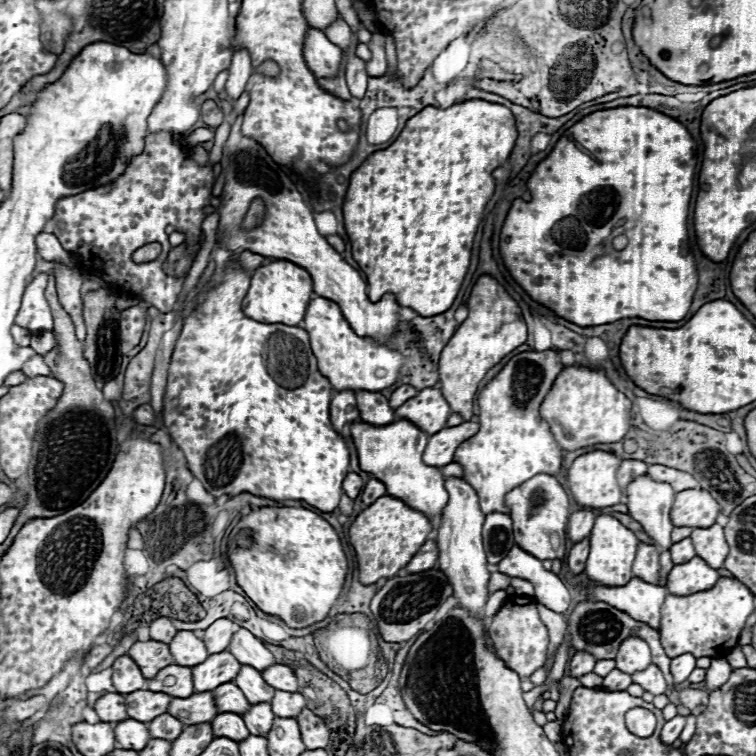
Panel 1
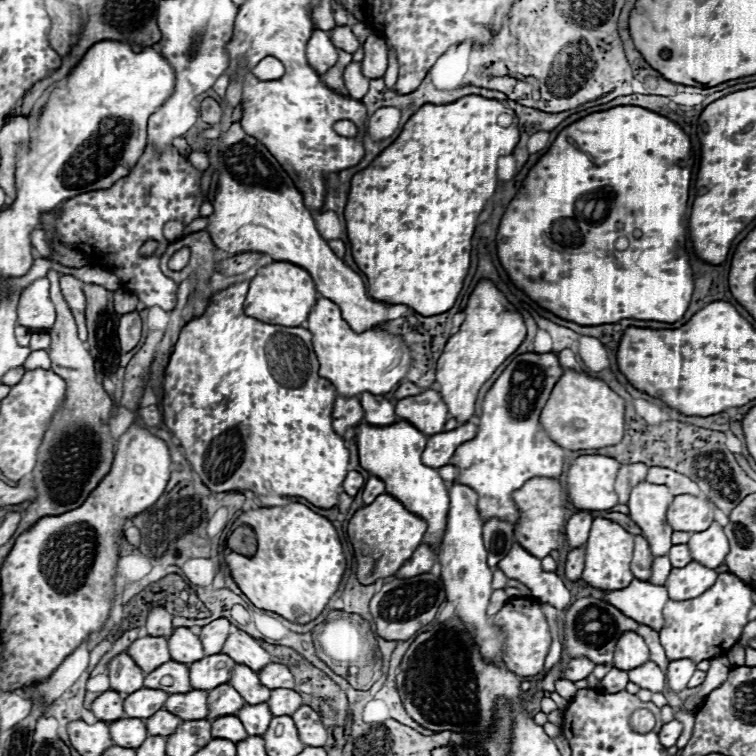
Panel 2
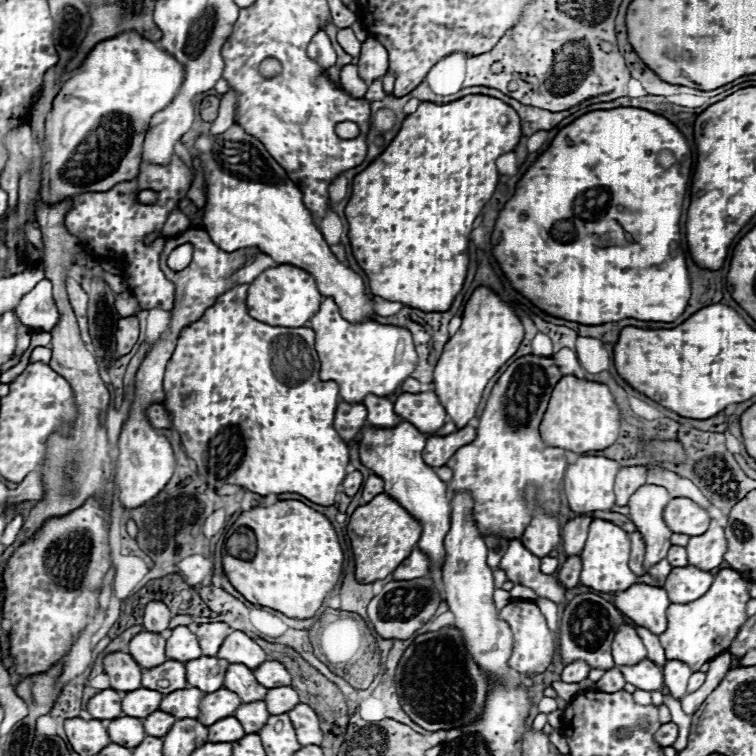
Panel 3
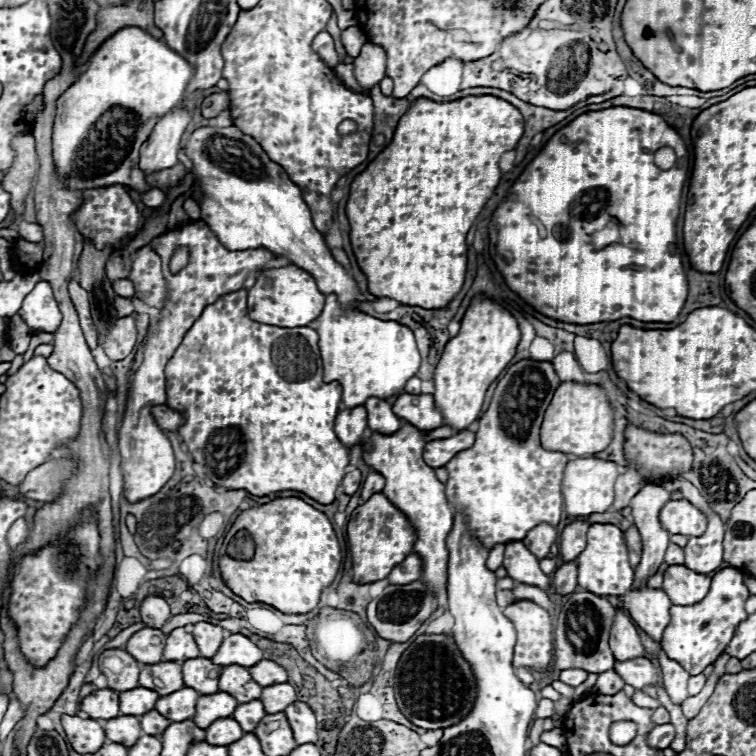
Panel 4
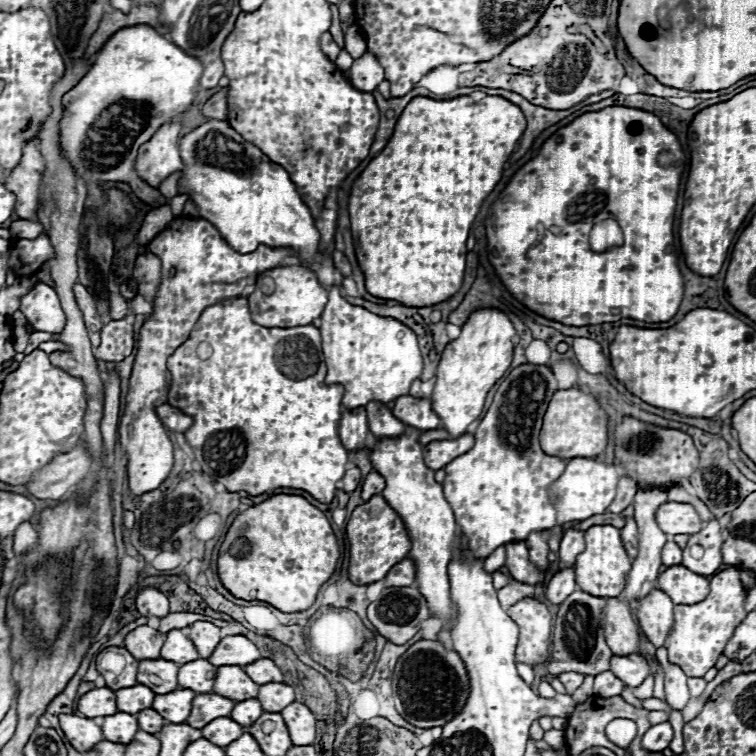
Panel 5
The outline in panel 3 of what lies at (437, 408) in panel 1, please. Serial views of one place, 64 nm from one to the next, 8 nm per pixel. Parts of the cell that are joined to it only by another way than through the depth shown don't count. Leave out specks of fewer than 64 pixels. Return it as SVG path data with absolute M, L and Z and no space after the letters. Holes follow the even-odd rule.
M432 390L422 394L400 394L394 402L394 412L424 434L434 434L446 424L446 410Z

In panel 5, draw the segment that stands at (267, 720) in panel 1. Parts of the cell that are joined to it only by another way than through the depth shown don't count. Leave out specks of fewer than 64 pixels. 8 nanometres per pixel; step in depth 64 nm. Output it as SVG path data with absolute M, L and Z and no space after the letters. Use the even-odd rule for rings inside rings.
M250 698L250 700L242 700L242 702L238 702L238 704L234 706L230 718L236 720L240 726L250 728L262 714L264 714L264 710L262 710L260 702L258 702L256 698Z

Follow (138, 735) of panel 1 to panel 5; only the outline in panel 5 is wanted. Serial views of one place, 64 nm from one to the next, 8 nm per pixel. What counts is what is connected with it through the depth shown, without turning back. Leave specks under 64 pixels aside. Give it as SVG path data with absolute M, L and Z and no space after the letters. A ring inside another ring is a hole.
M118 712L114 716L102 718L102 732L106 740L118 742L118 744L130 744L138 732L138 720L132 714Z

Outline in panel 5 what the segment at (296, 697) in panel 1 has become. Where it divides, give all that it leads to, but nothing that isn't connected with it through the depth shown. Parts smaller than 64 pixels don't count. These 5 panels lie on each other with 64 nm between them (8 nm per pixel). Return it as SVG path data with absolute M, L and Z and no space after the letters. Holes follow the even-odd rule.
M264 684L260 686L258 700L264 712L282 712L288 704L294 702L294 688L288 684Z

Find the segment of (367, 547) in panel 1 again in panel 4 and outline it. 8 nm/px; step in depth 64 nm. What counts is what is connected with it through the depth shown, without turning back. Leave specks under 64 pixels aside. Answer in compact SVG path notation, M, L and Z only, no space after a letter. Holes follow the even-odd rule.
M376 494L372 496L372 500L352 512L348 522L348 542L354 562L354 582L368 584L386 578L394 566L398 566L408 554L412 554L416 530L384 494Z

